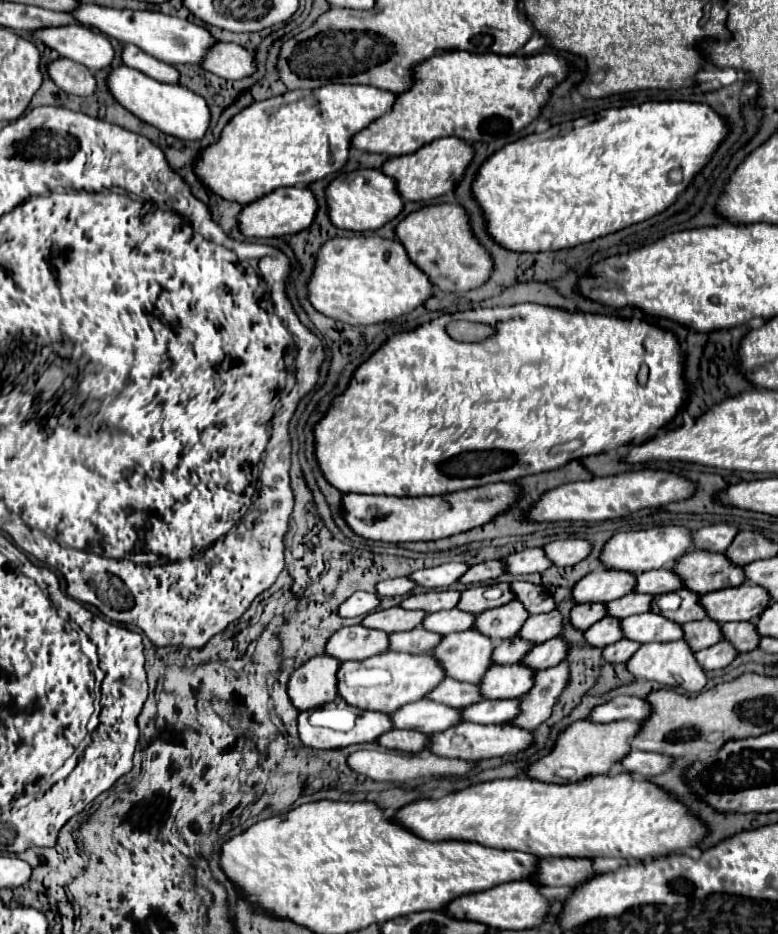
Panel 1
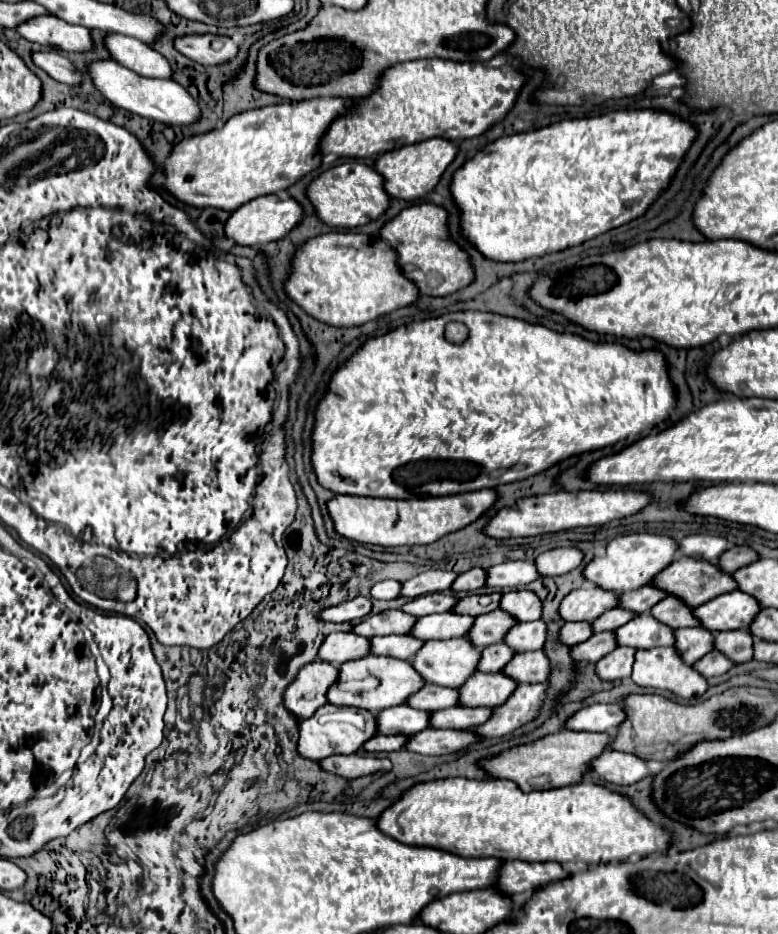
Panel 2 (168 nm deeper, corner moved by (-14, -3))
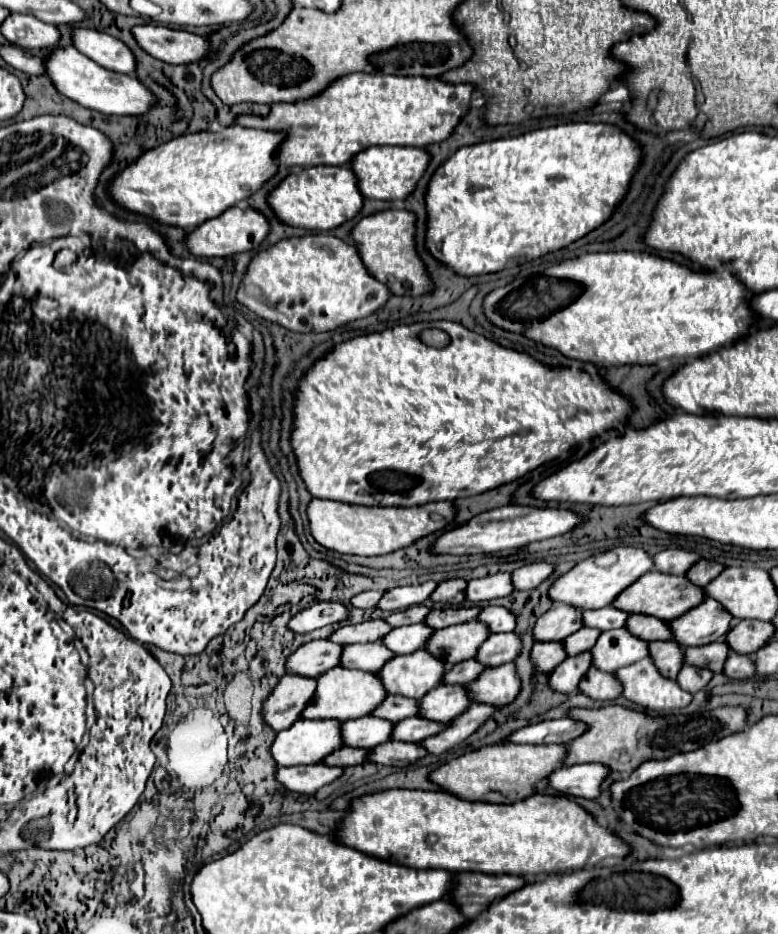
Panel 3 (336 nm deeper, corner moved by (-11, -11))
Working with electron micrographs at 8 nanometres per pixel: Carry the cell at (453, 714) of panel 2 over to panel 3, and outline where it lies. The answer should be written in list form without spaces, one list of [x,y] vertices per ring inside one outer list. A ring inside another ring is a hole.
[[[409,717],[409,719],[397,723],[397,733],[393,735],[393,739],[419,743],[427,737],[441,733],[445,727],[449,727],[449,725],[439,723],[439,721],[431,721],[431,719],[423,719],[423,717]]]

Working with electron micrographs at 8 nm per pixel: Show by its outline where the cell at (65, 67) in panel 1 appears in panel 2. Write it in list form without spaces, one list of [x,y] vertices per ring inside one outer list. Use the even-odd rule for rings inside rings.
[[[32,51],[30,57],[32,57],[34,65],[44,69],[52,79],[66,83],[66,85],[78,85],[80,83],[80,73],[60,53],[56,53],[56,51]]]

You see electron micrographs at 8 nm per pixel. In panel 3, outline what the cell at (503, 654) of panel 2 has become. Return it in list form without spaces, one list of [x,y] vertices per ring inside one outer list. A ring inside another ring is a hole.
[[[477,659],[461,661],[461,663],[453,665],[453,667],[449,667],[449,673],[445,673],[445,681],[443,683],[471,685],[473,681],[477,681],[477,677],[483,673],[483,669],[487,669],[487,665],[483,665]]]

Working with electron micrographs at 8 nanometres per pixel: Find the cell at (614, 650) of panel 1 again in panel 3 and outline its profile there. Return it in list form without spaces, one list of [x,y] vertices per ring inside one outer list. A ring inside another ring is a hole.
[[[591,667],[589,673],[581,679],[579,691],[593,699],[615,699],[621,695],[621,681],[617,681],[615,673],[607,673]]]

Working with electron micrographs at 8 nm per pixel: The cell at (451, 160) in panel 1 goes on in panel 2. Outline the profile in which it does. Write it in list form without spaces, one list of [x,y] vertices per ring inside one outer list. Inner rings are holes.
[[[432,137],[428,141],[420,141],[416,145],[404,145],[404,149],[394,149],[392,153],[376,157],[374,169],[384,177],[384,189],[390,197],[414,201],[424,197],[436,187],[440,175],[452,163],[456,153],[458,153],[456,143],[442,137]]]

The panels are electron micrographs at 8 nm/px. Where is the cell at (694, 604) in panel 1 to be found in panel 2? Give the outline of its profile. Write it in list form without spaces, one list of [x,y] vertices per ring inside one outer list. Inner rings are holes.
[[[664,597],[664,601],[656,603],[652,609],[650,609],[650,615],[672,627],[672,629],[680,629],[680,627],[696,627],[700,625],[700,621],[692,615],[692,609],[680,605],[680,603],[674,603],[674,597]]]

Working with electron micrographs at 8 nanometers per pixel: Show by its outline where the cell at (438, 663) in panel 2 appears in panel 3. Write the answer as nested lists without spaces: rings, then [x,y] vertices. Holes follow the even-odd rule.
[[[419,649],[409,655],[393,657],[393,661],[379,671],[379,677],[389,693],[421,699],[443,681],[445,669],[445,661],[433,657],[427,649]]]

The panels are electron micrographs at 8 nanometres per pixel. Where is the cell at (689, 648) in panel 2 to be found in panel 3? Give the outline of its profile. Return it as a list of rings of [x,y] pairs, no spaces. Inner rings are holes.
[[[669,639],[669,641],[653,641],[651,643],[651,655],[653,661],[657,661],[657,669],[665,673],[665,677],[677,677],[681,667],[685,665],[685,649]]]

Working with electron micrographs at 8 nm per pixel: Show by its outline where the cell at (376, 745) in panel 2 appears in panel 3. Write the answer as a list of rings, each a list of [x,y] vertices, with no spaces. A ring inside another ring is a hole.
[[[341,747],[339,751],[333,751],[329,757],[325,757],[323,763],[327,765],[337,765],[337,767],[349,767],[349,765],[359,765],[365,763],[369,757],[369,749],[353,749],[353,747]]]

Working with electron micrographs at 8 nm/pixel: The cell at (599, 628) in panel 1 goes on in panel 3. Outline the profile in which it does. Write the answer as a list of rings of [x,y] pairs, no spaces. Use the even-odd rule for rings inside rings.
[[[591,651],[579,653],[575,657],[567,657],[557,669],[551,673],[551,687],[561,693],[573,693],[581,681],[581,677],[593,665]]]

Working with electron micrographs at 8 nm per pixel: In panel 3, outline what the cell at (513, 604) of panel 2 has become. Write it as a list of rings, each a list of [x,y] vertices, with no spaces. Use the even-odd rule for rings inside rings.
[[[485,607],[481,611],[481,617],[477,617],[479,621],[487,623],[491,633],[503,633],[503,631],[513,631],[517,627],[517,615],[513,611],[509,611],[507,607]]]

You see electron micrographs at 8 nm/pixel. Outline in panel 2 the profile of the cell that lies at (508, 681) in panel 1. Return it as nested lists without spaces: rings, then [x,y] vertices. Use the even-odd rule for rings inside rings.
[[[472,673],[460,687],[460,705],[464,707],[498,707],[518,687],[516,681],[504,673]]]

